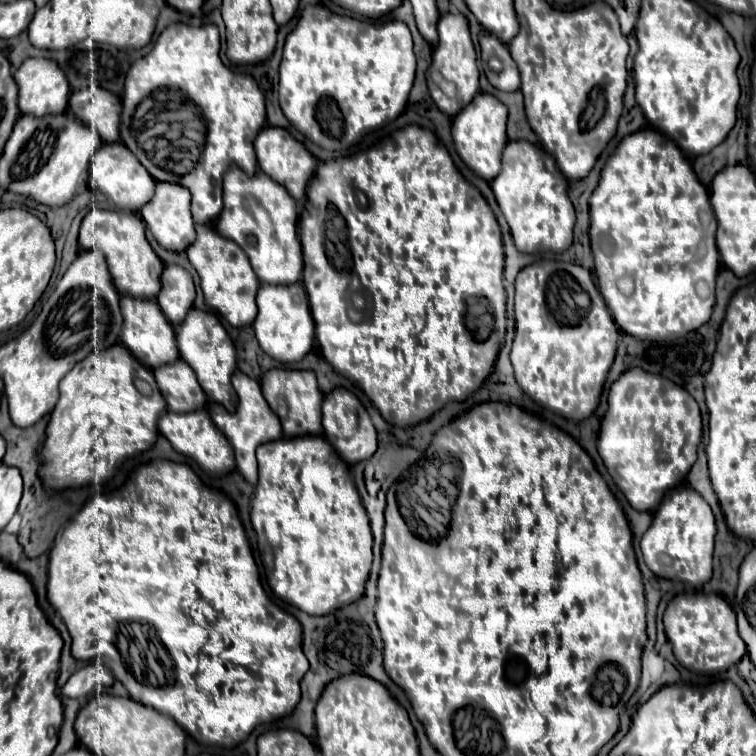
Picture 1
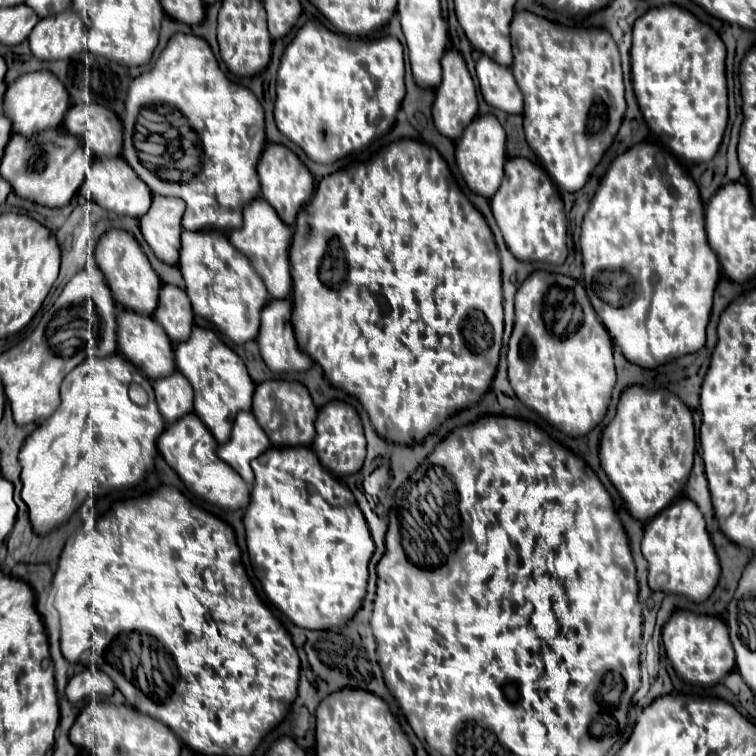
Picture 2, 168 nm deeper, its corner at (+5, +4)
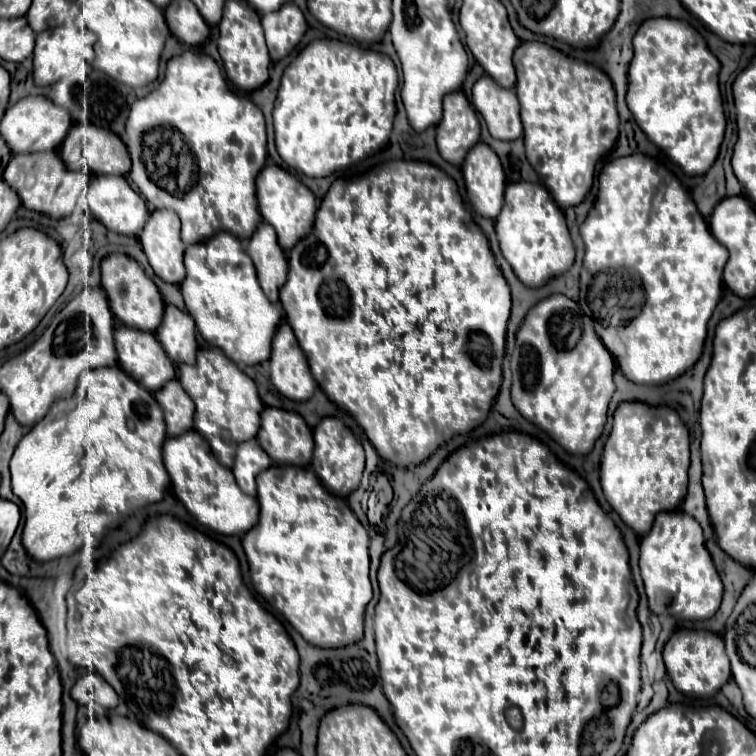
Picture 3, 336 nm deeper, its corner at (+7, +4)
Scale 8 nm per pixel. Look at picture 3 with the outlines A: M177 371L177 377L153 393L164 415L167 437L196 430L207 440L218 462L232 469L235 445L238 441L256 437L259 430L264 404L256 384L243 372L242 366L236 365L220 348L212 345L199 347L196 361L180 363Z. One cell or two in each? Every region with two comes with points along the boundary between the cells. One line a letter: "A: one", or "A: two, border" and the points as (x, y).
A: two, border (177, 377), (193, 402), (193, 428)

